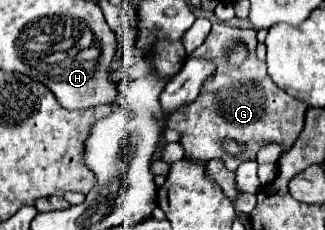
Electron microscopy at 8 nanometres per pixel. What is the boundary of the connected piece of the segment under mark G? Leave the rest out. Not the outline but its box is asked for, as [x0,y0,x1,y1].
[168,24,306,170]

